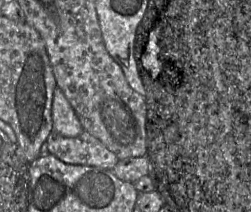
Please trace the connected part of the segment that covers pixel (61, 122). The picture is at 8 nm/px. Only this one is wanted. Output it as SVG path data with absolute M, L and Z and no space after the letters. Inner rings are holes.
M58 86L53 93L52 120L53 131L63 137L78 137L84 132L75 111Z

